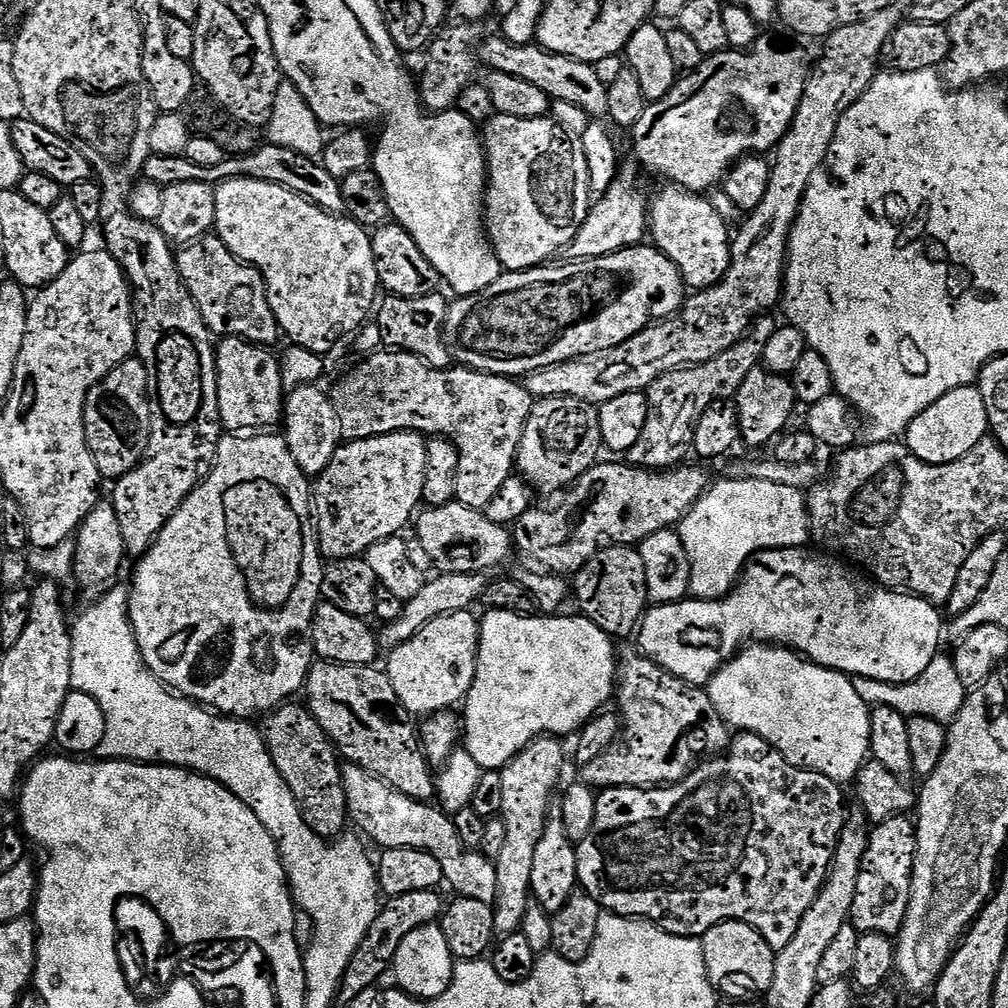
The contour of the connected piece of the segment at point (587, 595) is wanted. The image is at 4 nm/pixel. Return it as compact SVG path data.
M632 546L603 548L586 566L574 576L574 600L580 603L579 611L613 638L628 636L639 629L649 607L648 587L646 586L646 566L642 566L639 551Z

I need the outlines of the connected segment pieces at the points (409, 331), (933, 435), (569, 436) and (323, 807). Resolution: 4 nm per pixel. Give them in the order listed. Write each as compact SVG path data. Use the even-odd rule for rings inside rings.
M388 294L379 301L374 324L380 329L381 341L389 349L413 352L416 356L422 356L425 360L434 362L435 367L447 368L450 364L450 352L444 349L445 341L442 337L446 332L449 307L449 301L447 299L444 301L440 294L426 297L402 297Z
M979 387L955 388L950 390L938 402L926 406L918 418L908 423L906 443L912 453L927 464L949 464L960 460L978 442L982 442L989 435L986 402L982 398Z
M569 396L533 403L520 443L520 453L516 455L519 475L544 492L567 489L598 463L603 443L597 405Z
M285 702L263 717L262 735L278 774L282 774L286 786L290 786L310 830L329 842L343 837L344 827L350 824L350 813L342 760L336 745L328 739L320 723L307 707L300 705L299 708L296 702Z

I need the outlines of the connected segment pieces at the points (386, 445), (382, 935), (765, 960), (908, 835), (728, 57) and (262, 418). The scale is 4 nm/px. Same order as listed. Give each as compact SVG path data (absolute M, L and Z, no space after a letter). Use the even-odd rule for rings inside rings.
M391 432L378 438L341 443L330 466L314 480L314 527L321 557L329 561L354 560L367 554L370 546L400 536L421 507L425 482L426 440L419 432Z
M435 888L430 890L414 890L410 894L393 896L387 901L388 905L381 907L376 913L370 930L362 938L357 952L350 958L345 974L340 980L339 1003L346 1006L362 994L362 990L377 987L381 982L380 976L389 975L395 965L398 946L406 939L406 934L418 930L422 926L439 921L442 915L440 906L441 893Z
M727 920L714 926L702 938L706 970L713 988L730 1000L763 997L774 982L777 953L764 941L764 935L740 920Z
M892 816L877 825L870 834L864 871L858 880L851 925L863 935L882 934L893 937L904 927L912 902L913 870L916 868L916 824L909 817Z
M760 38L747 50L711 53L693 72L681 75L666 98L651 101L642 118L638 118L630 132L636 160L669 185L692 193L707 193L707 188L715 184L717 187L723 181L737 160L771 153L779 145L796 118L805 81L806 64L804 68L804 52L800 48L783 48L772 40Z
M225 336L215 345L215 349L221 425L232 434L275 429L272 427L281 423L286 399L279 359L271 356L267 347L251 344L241 336Z

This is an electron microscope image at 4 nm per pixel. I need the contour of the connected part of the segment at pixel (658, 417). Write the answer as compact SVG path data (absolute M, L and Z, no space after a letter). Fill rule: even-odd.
M765 314L756 321L749 335L738 341L730 350L723 352L705 364L694 364L690 368L680 368L659 376L646 389L648 397L648 417L642 438L626 453L627 463L649 470L672 470L683 465L694 448L694 434L698 418L718 399L732 400L736 391L746 382L750 370L761 367L764 359L764 344L778 327L775 315Z

